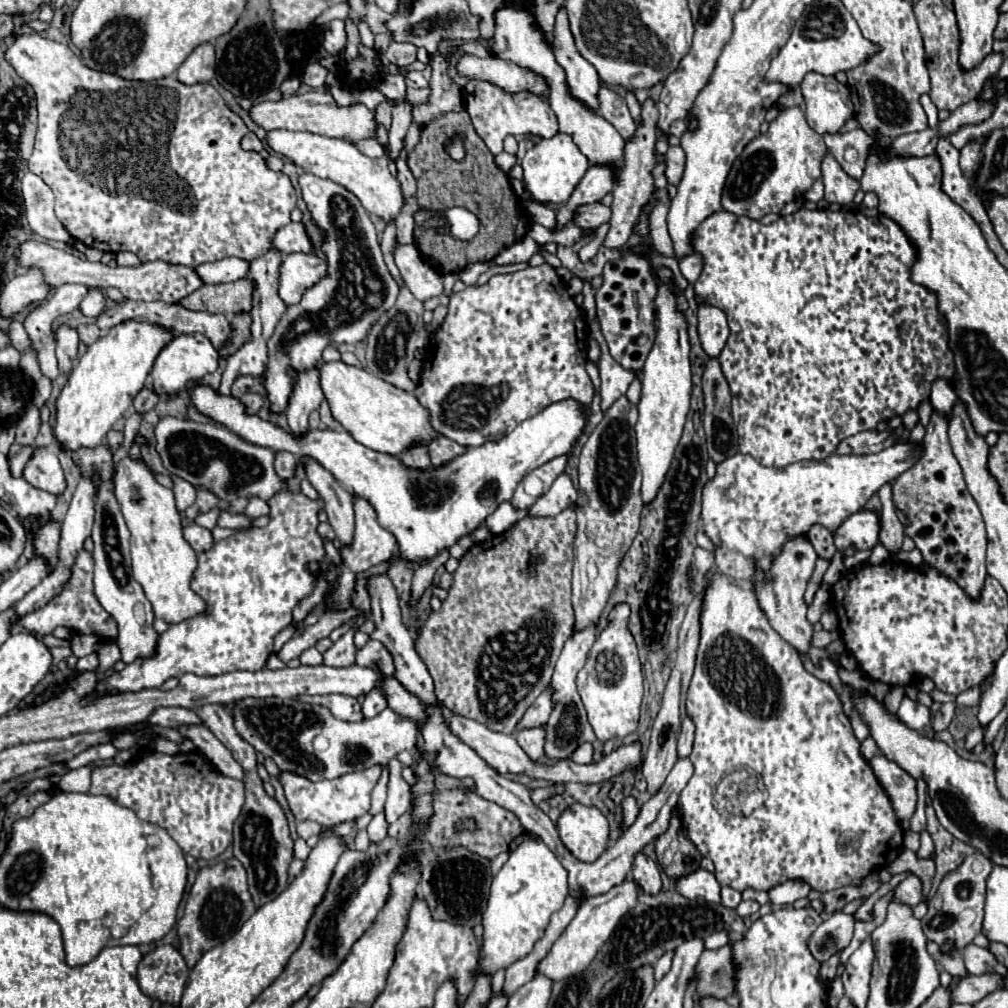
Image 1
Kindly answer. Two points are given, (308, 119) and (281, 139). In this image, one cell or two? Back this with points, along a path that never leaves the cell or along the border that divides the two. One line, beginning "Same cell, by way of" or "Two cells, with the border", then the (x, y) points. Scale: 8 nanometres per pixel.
Two cells, with the border (267, 131), (283, 129), (312, 132), (313, 134), (338, 138), (340, 141), (347, 141), (352, 145), (357, 145)

